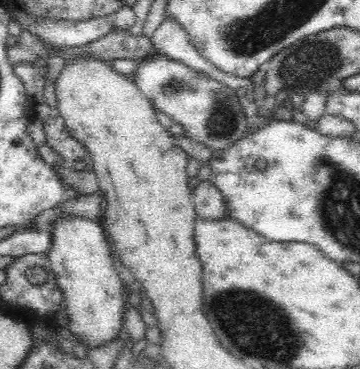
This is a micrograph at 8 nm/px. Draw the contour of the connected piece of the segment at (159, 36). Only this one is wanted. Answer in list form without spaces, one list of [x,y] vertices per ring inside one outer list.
[[[166,17],[150,38],[155,51],[162,52],[165,56],[173,59],[173,61],[181,62],[192,70],[207,74],[207,77],[217,80],[217,82],[220,81],[233,90],[237,90],[240,87],[246,87],[250,90],[254,87],[249,77],[236,77],[211,65],[193,47],[187,31],[179,25],[179,22],[173,21],[171,17]]]

